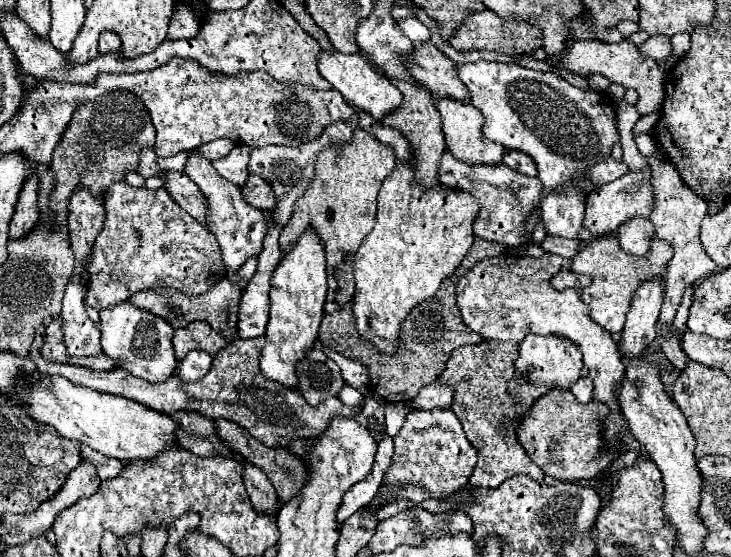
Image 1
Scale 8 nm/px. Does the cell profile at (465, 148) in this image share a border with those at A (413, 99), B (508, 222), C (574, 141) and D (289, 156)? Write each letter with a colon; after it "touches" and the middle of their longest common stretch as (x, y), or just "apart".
A: touches (441, 123)
B: touches (470, 163)
C: touches (482, 126)
D: apart

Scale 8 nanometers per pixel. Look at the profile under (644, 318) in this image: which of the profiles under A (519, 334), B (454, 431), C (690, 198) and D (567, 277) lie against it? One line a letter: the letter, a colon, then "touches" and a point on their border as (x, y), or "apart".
A: touches (618, 347)
B: apart
C: touches (663, 297)
D: apart

